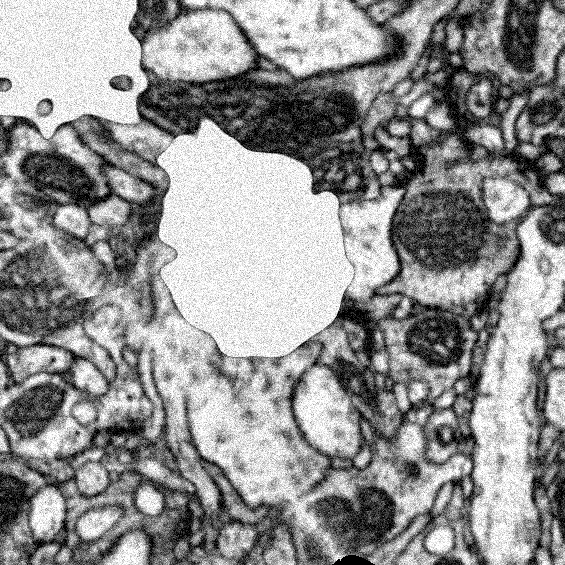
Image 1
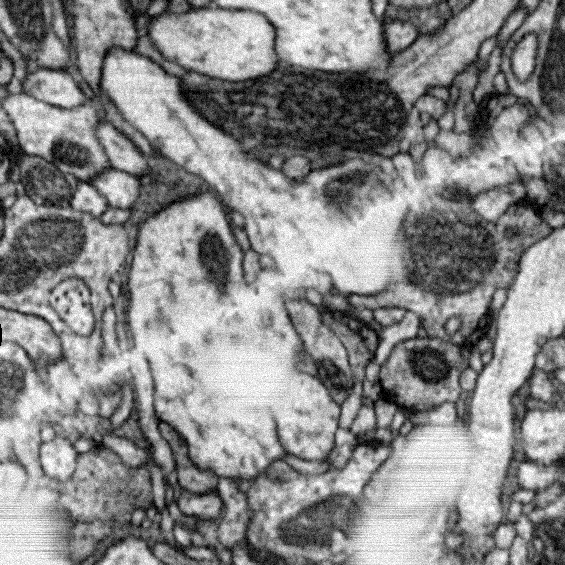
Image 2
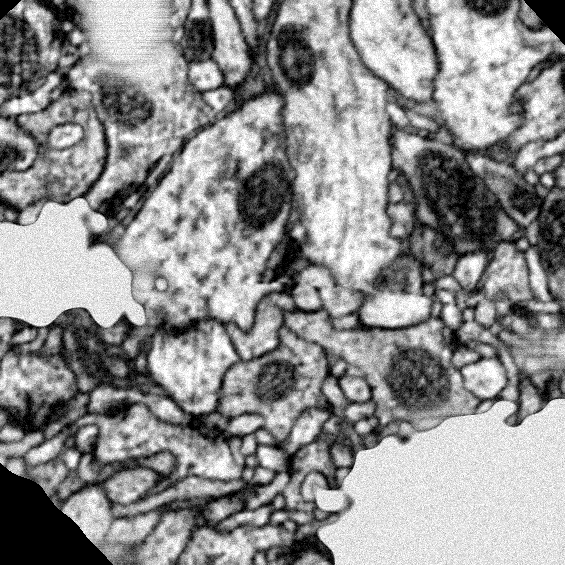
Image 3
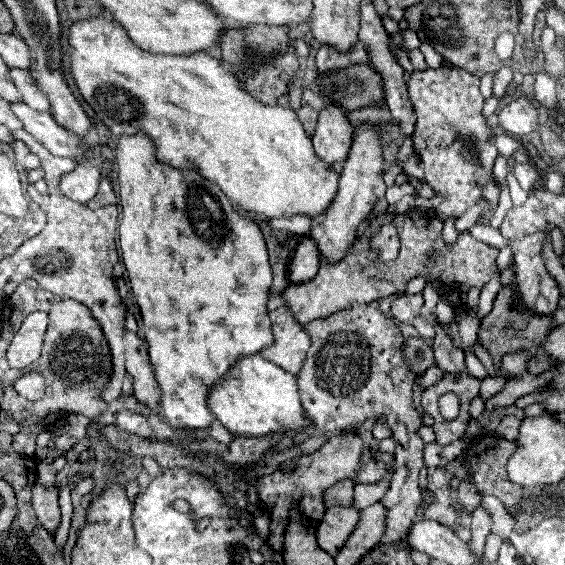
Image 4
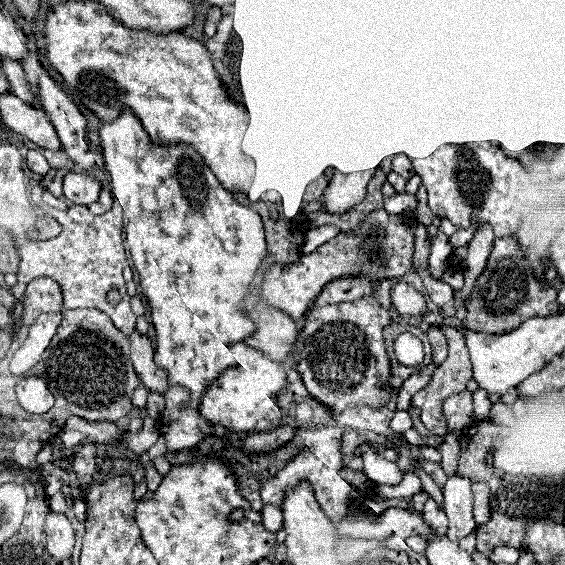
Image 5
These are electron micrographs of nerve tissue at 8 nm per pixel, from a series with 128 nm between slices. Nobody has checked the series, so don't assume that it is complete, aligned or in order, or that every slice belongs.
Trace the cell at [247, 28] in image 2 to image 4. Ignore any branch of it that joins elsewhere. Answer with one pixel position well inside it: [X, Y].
[158, 19]

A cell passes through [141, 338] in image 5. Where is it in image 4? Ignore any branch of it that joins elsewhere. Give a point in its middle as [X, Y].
[146, 390]

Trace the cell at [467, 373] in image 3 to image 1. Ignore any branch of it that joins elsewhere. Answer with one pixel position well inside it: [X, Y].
[528, 152]

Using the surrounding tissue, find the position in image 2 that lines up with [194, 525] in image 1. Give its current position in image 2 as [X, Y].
[154, 505]

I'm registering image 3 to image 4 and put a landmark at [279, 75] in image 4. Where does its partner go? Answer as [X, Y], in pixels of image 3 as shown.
[421, 140]

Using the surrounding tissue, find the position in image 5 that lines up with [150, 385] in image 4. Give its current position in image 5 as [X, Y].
[157, 394]

